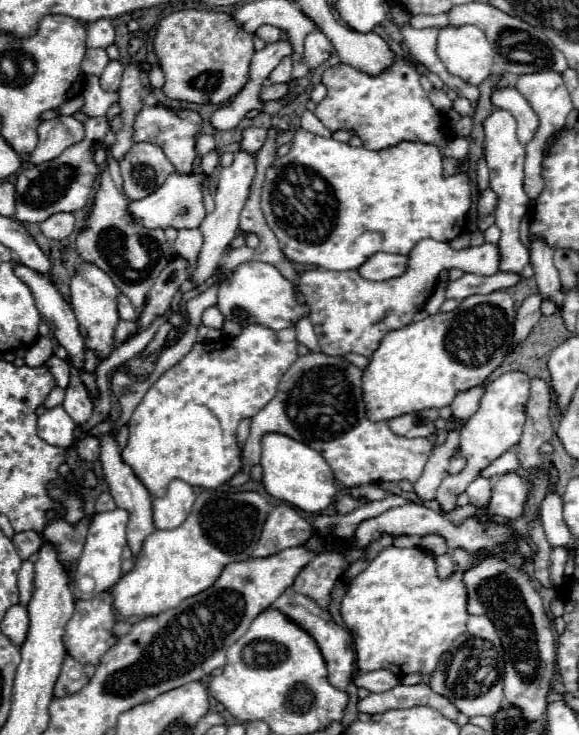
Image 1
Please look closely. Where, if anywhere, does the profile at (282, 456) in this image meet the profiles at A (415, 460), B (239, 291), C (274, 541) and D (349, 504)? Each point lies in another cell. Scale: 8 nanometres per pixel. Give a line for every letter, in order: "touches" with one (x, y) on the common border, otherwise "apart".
A: touches (306, 445)
B: apart
C: touches (288, 503)
D: touches (337, 496)

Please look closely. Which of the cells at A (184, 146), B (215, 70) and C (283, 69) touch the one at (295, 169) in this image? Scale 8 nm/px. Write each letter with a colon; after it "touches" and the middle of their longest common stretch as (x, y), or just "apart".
A: apart
B: apart
C: apart

